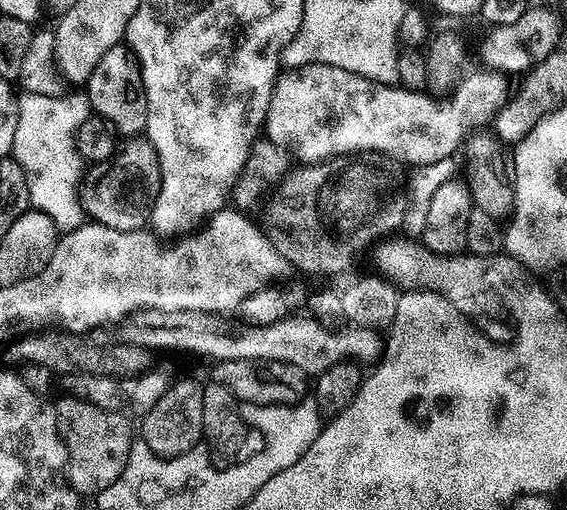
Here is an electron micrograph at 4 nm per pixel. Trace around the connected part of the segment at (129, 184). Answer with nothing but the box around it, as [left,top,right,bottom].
[78,136,162,230]

